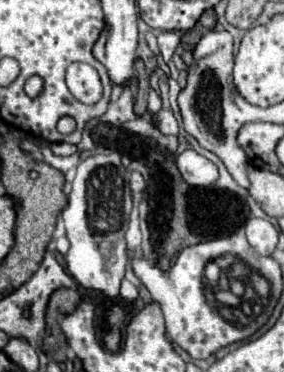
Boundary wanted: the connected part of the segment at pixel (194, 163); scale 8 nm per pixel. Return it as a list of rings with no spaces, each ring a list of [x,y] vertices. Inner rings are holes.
[[[185,150],[183,154],[179,154],[177,166],[179,166],[179,172],[185,178],[185,182],[189,182],[191,186],[207,188],[219,180],[217,166],[211,160],[207,160],[205,156],[197,154],[195,150]]]

